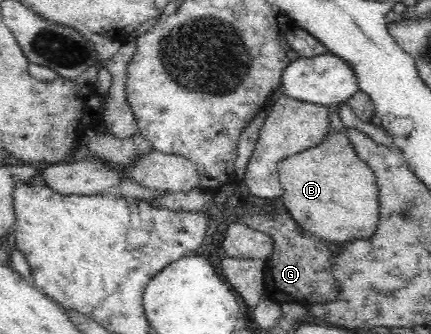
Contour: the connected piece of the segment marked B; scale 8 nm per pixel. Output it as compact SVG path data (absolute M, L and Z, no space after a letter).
M334 129L327 133L328 137L318 146L308 148L299 154L286 157L278 165L278 176L282 187L283 201L287 212L294 222L305 231L320 237L326 243L345 245L355 239L369 239L377 231L379 217L379 186L374 171L355 154L351 140L345 130L336 132Z

